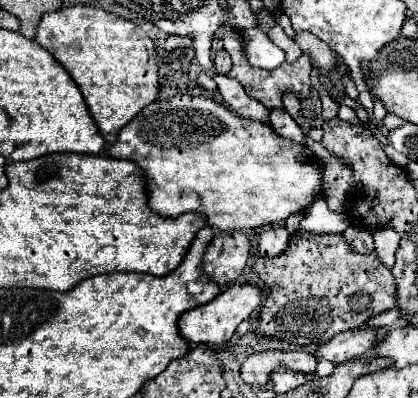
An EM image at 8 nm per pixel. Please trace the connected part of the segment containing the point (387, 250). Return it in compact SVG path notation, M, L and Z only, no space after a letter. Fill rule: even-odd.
M378 228L374 230L374 240L376 240L376 256L378 260L386 266L394 266L394 252L400 244L400 236L392 228Z

